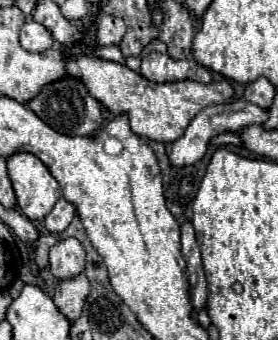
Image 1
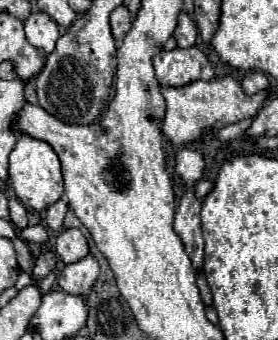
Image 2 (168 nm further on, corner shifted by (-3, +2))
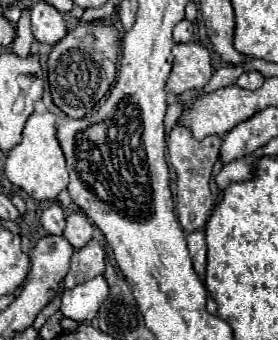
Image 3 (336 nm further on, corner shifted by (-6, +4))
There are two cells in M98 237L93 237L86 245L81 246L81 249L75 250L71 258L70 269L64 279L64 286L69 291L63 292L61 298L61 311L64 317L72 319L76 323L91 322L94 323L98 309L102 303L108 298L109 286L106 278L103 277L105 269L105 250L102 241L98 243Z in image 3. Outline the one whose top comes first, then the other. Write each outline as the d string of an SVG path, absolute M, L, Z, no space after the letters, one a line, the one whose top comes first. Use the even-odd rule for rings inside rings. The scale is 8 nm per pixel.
M93 237L81 249L75 250L71 258L70 269L64 279L66 289L73 289L76 285L93 279L97 275L103 275L105 269L105 250L102 241L98 243L98 237Z
M103 275L88 279L73 289L63 292L61 311L64 317L76 323L94 323L98 309L108 298L109 286Z

